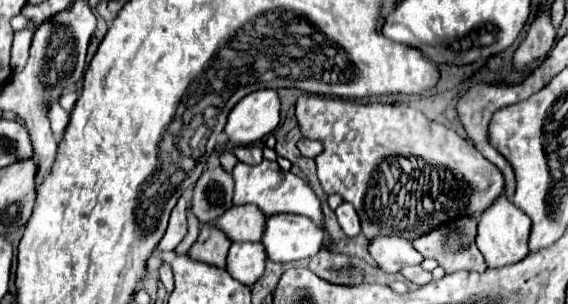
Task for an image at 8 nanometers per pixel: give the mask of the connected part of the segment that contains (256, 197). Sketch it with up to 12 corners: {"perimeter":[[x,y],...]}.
{"perimeter":[[238,162],[234,204],[302,214],[328,232],[320,200],[278,162]]}

